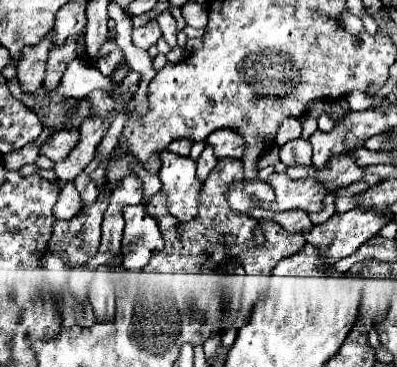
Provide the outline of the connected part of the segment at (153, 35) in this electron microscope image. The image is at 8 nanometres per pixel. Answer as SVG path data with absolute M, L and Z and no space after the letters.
M149 21L145 27L133 29L133 43L141 49L149 49L157 43L157 39L161 37L161 29L157 21Z

